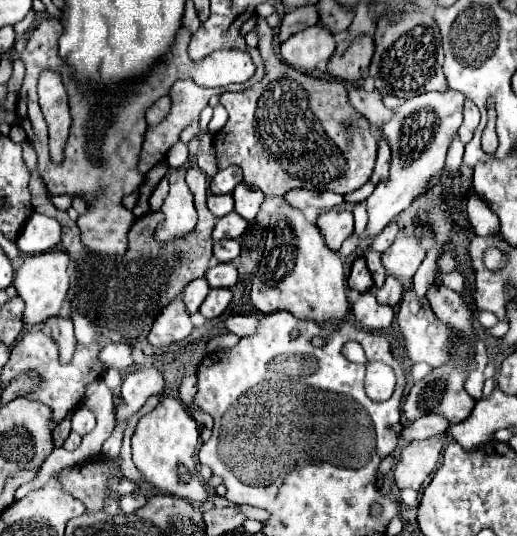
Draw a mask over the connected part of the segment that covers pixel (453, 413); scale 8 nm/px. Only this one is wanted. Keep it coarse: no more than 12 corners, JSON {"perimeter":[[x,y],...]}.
{"perimeter":[[464,363],[436,367],[402,407],[408,421],[440,413],[450,423],[470,415]]}

